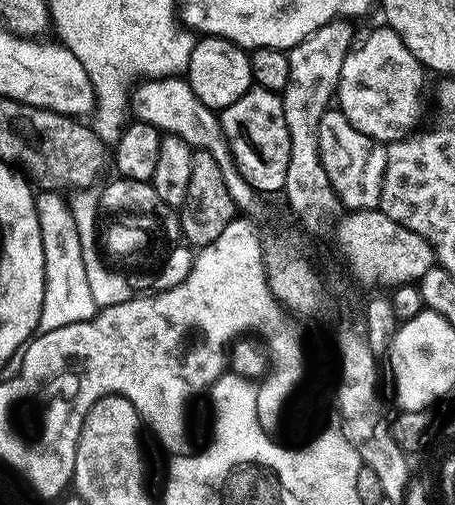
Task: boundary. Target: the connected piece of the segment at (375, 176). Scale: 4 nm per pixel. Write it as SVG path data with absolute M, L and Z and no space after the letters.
M339 109L325 112L317 129L319 157L335 189L340 206L352 211L371 211L381 202L381 185L385 172L385 156L374 140L367 138Z

